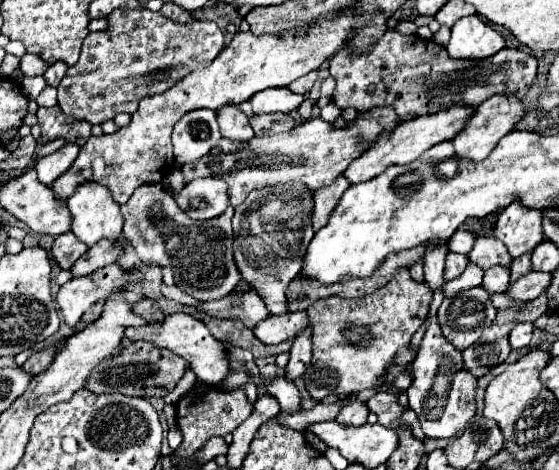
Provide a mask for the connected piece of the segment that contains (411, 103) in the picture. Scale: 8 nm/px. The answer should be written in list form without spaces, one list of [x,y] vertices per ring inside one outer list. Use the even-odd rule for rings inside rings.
[[[386,30],[386,34],[382,36],[382,40],[378,42],[378,44],[374,44],[374,48],[368,52],[368,54],[364,54],[364,56],[352,56],[352,54],[346,54],[346,48],[342,48],[342,50],[338,50],[332,58],[330,58],[330,76],[336,80],[336,90],[334,90],[334,96],[332,96],[332,100],[334,100],[334,104],[340,108],[340,110],[344,110],[344,108],[356,108],[360,114],[362,112],[370,112],[372,108],[378,108],[378,106],[390,106],[390,108],[394,108],[396,110],[396,114],[402,118],[402,120],[406,120],[406,118],[414,118],[414,116],[420,116],[420,114],[428,114],[428,112],[434,112],[434,110],[440,110],[440,108],[450,108],[450,106],[472,106],[472,108],[476,108],[476,106],[480,106],[486,98],[490,98],[490,96],[494,96],[494,94],[514,94],[516,98],[522,98],[524,94],[526,94],[526,90],[528,90],[528,86],[532,86],[532,82],[536,80],[536,58],[532,56],[532,54],[526,54],[526,52],[522,52],[522,50],[512,50],[512,48],[502,48],[498,54],[494,54],[494,56],[490,56],[490,58],[482,58],[482,60],[478,60],[478,62],[474,62],[474,60],[452,60],[448,54],[446,54],[446,50],[442,48],[442,46],[438,46],[434,40],[420,40],[420,38],[416,38],[416,36],[402,36],[402,34],[396,34],[394,30]],[[432,92],[444,92],[444,98],[442,98],[442,94],[438,96],[434,96]]]

